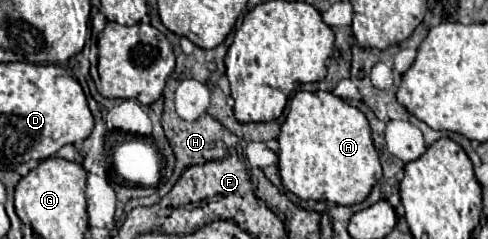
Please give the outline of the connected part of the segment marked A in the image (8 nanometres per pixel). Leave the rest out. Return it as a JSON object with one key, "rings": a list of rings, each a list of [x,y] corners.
{"rings":[[[298,92],[288,106],[286,122],[280,128],[278,136],[280,154],[278,154],[278,172],[286,190],[304,200],[326,200],[342,206],[352,206],[364,202],[374,184],[382,178],[382,166],[376,154],[376,148],[370,138],[370,126],[366,116],[350,106],[346,100],[334,96],[332,92]]]}

